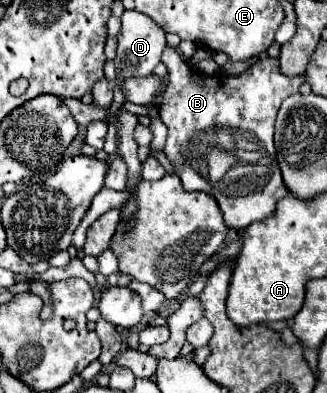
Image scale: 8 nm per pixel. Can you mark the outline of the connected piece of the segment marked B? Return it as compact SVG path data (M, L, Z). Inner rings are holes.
M171 47L163 51L161 61L169 71L165 87L157 97L159 117L169 129L163 153L173 163L183 189L213 195L225 223L235 231L243 231L253 221L273 215L275 203L287 195L273 147L275 115L285 97L299 93L305 75L285 77L279 71L279 61L265 57L237 77L205 77L195 73L195 69ZM211 161L221 161L221 165L227 167L227 173L209 175Z

